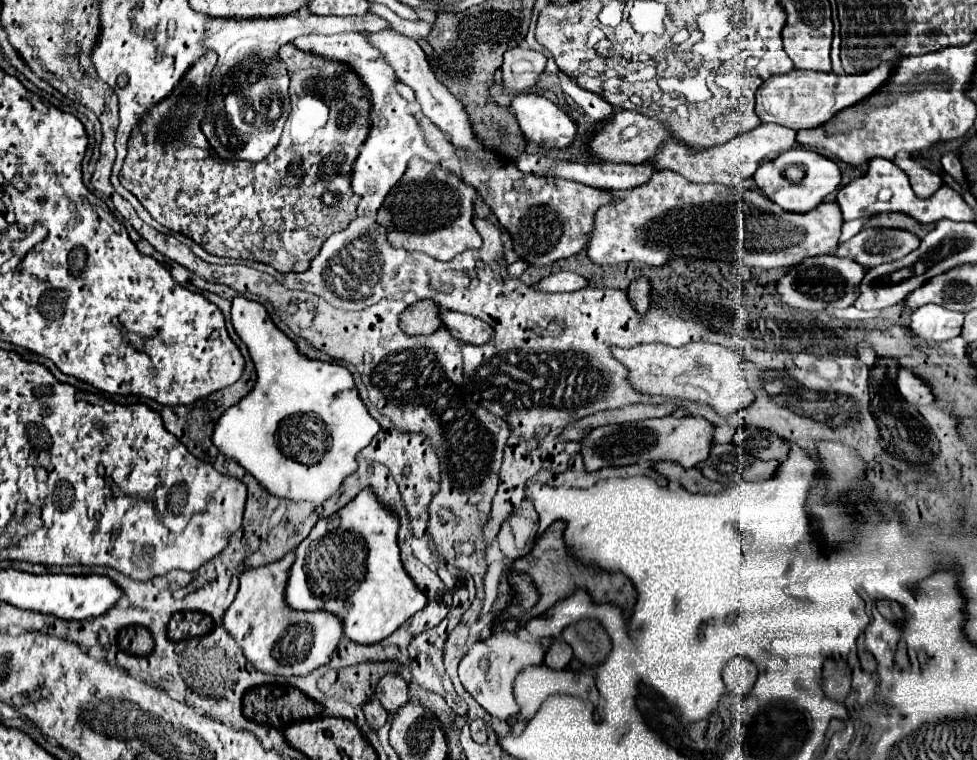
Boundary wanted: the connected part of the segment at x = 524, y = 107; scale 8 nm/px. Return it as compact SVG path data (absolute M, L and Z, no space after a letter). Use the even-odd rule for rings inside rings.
M518 93L514 95L510 109L514 111L524 137L546 149L564 149L576 137L574 121L544 95Z

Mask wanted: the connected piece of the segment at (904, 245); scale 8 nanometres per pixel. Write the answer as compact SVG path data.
M886 229L884 233L858 233L850 241L838 245L836 255L858 261L866 269L880 263L902 259L920 245L920 239L908 231Z

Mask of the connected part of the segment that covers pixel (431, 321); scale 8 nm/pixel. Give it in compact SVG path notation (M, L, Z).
M418 301L406 311L400 313L400 329L412 335L430 335L440 327L440 319L436 317L438 307L432 301Z

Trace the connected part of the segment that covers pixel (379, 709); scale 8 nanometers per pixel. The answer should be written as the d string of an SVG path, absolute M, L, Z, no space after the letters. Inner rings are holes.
M374 697L374 701L368 701L368 705L364 705L364 715L366 715L366 723L372 731L378 731L388 719L386 709L380 705L380 701L376 701L376 697ZM372 721L376 721L376 723L372 723Z

